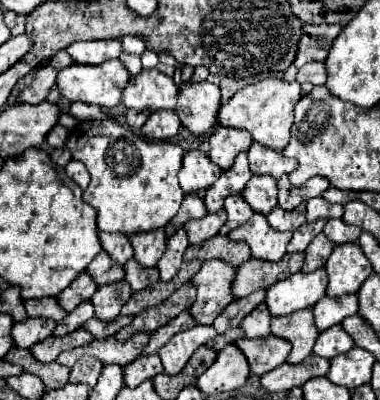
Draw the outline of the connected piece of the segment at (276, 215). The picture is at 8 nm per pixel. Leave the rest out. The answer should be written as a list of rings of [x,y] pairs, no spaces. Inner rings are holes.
[[[301,203],[293,211],[285,211],[281,207],[275,207],[267,215],[267,221],[277,231],[295,231],[295,229],[299,229],[305,223],[305,203]]]

